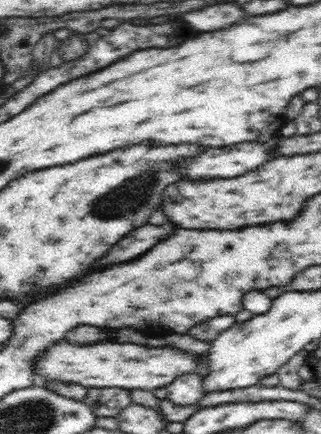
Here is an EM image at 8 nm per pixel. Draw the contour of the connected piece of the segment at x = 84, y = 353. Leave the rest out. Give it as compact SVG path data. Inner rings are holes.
M110 337L92 345L72 345L66 340L56 343L46 351L38 361L38 373L42 377L78 384L86 388L116 387L122 389L141 389L152 391L168 387L180 375L198 373L206 365L206 354L194 354L170 347L140 347L140 345L122 345Z

